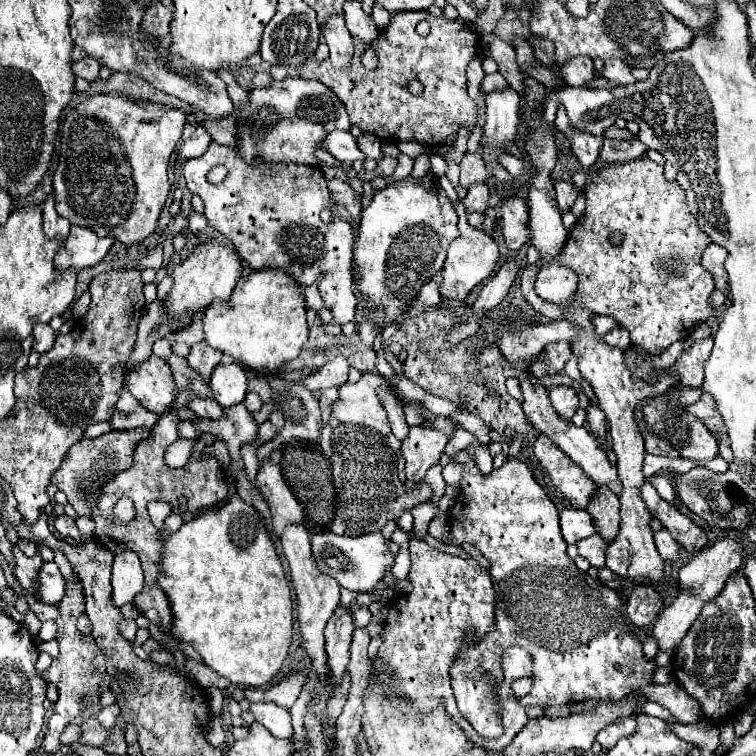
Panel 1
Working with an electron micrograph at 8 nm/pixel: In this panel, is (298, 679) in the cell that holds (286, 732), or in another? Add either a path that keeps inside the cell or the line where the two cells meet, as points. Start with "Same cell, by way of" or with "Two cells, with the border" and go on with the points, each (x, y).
Two cells, with the border (251, 703), (275, 702), (275, 705), (283, 706), (284, 708), (289, 709)

